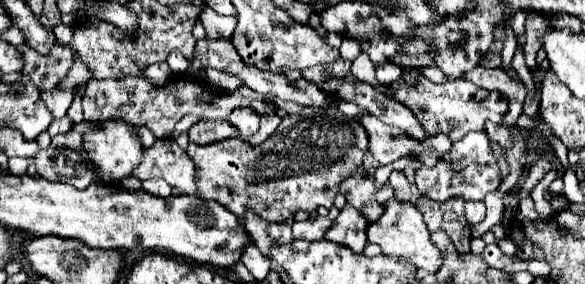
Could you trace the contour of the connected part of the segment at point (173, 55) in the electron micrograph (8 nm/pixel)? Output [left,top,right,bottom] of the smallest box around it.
[166,50,188,74]

